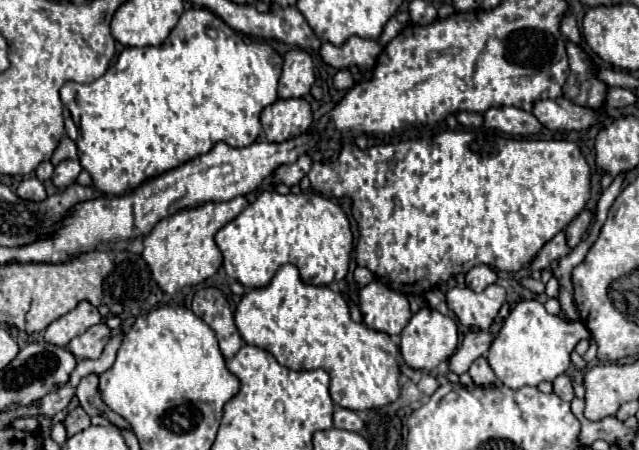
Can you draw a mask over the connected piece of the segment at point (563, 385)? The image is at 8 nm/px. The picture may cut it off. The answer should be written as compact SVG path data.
M558 376L552 384L554 384L554 394L558 394L562 400L566 400L566 402L574 400L574 388L572 388L572 382L568 376Z

